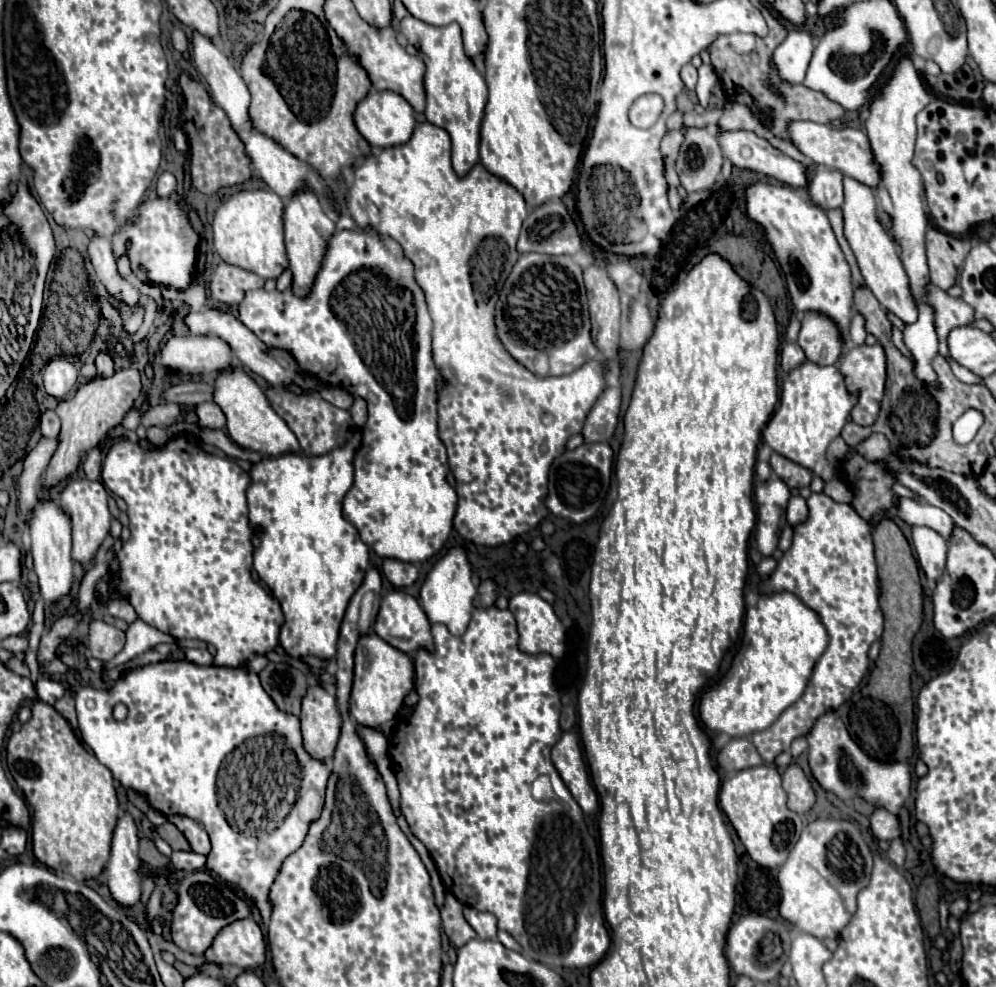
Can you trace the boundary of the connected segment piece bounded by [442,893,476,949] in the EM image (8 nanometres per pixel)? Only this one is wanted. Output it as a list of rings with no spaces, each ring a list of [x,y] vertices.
[[[446,895],[446,905],[442,909],[442,925],[444,925],[444,933],[448,937],[448,941],[460,949],[462,945],[466,945],[470,939],[476,937],[476,931],[466,923],[464,915],[462,915],[462,903],[458,903],[458,899],[454,899],[454,895]]]

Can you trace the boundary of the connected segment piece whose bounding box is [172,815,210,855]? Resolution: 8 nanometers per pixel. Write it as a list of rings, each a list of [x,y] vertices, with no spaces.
[[[180,815],[172,817],[172,823],[184,833],[184,837],[188,839],[192,851],[196,851],[200,855],[208,855],[210,839],[208,839],[208,835],[206,835],[206,831],[204,831],[204,827],[200,823],[196,823],[196,821],[188,819],[188,817],[180,817]]]

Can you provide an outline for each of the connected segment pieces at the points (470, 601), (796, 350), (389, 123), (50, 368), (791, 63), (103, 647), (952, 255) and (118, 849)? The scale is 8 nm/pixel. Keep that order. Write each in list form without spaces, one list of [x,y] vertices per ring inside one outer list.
[[[458,547],[450,549],[448,555],[444,555],[432,567],[432,571],[426,575],[424,585],[420,589],[420,603],[422,603],[422,609],[426,611],[430,623],[446,625],[450,629],[450,633],[456,637],[460,637],[470,623],[470,615],[474,609],[474,597],[476,597],[476,585],[472,583],[470,563],[466,559],[466,553]]]
[[[784,345],[782,347],[782,353],[780,353],[780,367],[782,367],[782,371],[784,373],[788,373],[788,371],[792,371],[794,367],[798,367],[798,365],[802,365],[806,361],[806,355],[804,355],[804,351],[798,347],[798,345]]]
[[[376,91],[376,93],[366,95],[366,99],[362,99],[362,103],[358,103],[354,121],[356,121],[356,127],[362,133],[362,137],[374,147],[394,147],[394,145],[406,143],[416,125],[414,109],[402,95],[398,95],[394,91]]]
[[[66,357],[52,359],[46,365],[44,387],[46,387],[48,395],[52,395],[56,399],[64,399],[74,389],[76,383],[78,383],[78,369]]]
[[[790,31],[788,37],[774,49],[772,63],[782,81],[796,85],[804,81],[808,63],[812,59],[814,39],[808,31]]]
[[[100,619],[90,621],[90,631],[88,631],[88,649],[94,659],[100,661],[110,661],[116,653],[122,651],[126,641],[124,631],[116,629],[114,625],[108,625]]]
[[[936,227],[926,231],[926,257],[930,269],[930,283],[938,289],[950,289],[956,281],[958,267],[972,249],[970,237],[952,237]]]
[[[124,813],[118,819],[110,861],[106,867],[106,885],[110,895],[122,907],[132,907],[140,901],[142,879],[140,879],[140,857],[138,857],[138,833],[132,815]]]

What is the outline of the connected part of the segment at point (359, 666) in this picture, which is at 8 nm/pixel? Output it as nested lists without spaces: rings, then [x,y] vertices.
[[[366,635],[358,641],[356,655],[354,655],[354,687],[350,695],[350,715],[360,727],[376,729],[390,737],[396,715],[404,705],[406,695],[414,687],[414,665],[412,659],[382,641],[376,635]]]

